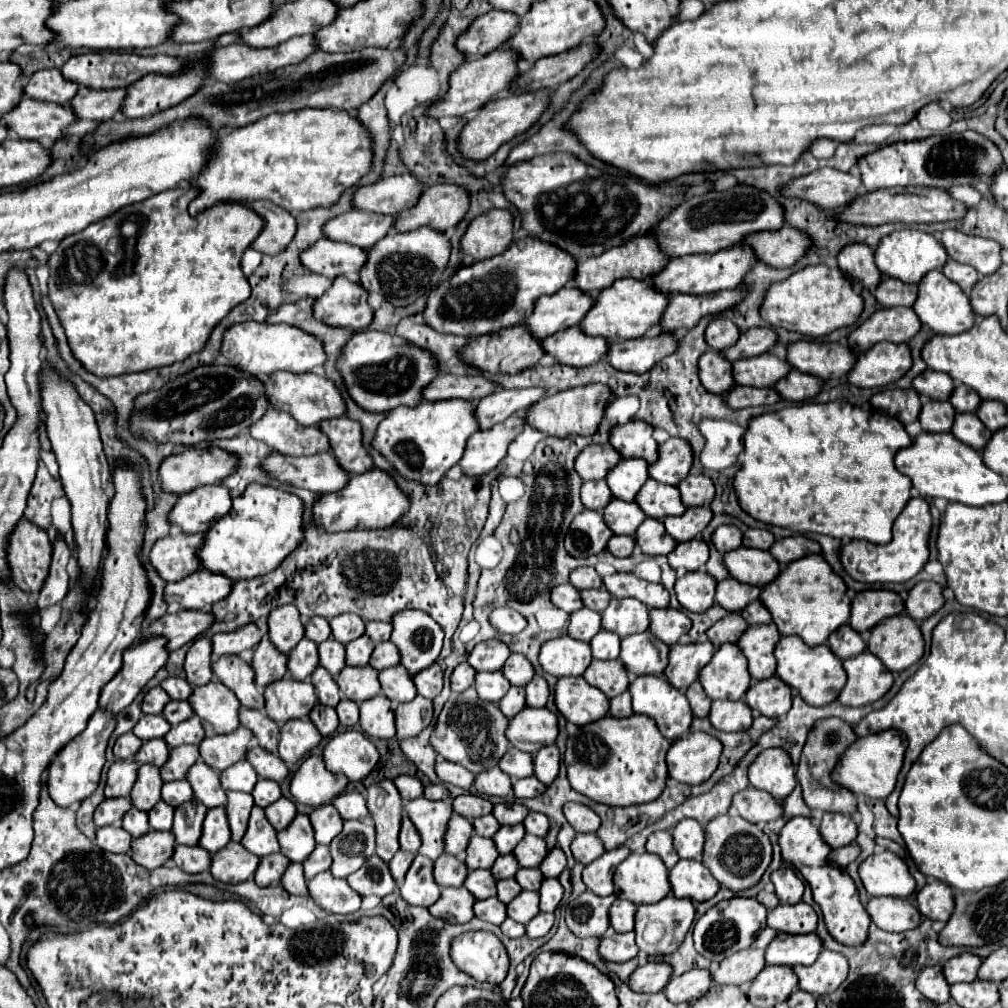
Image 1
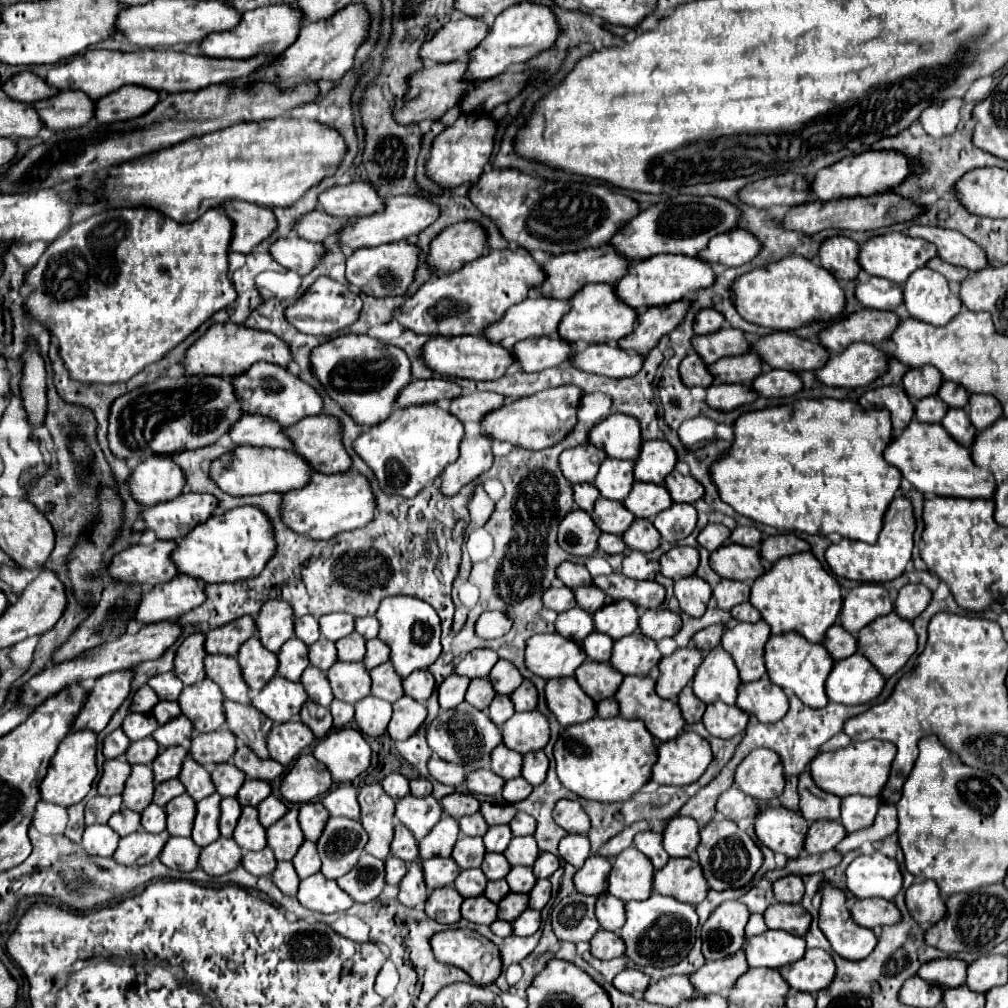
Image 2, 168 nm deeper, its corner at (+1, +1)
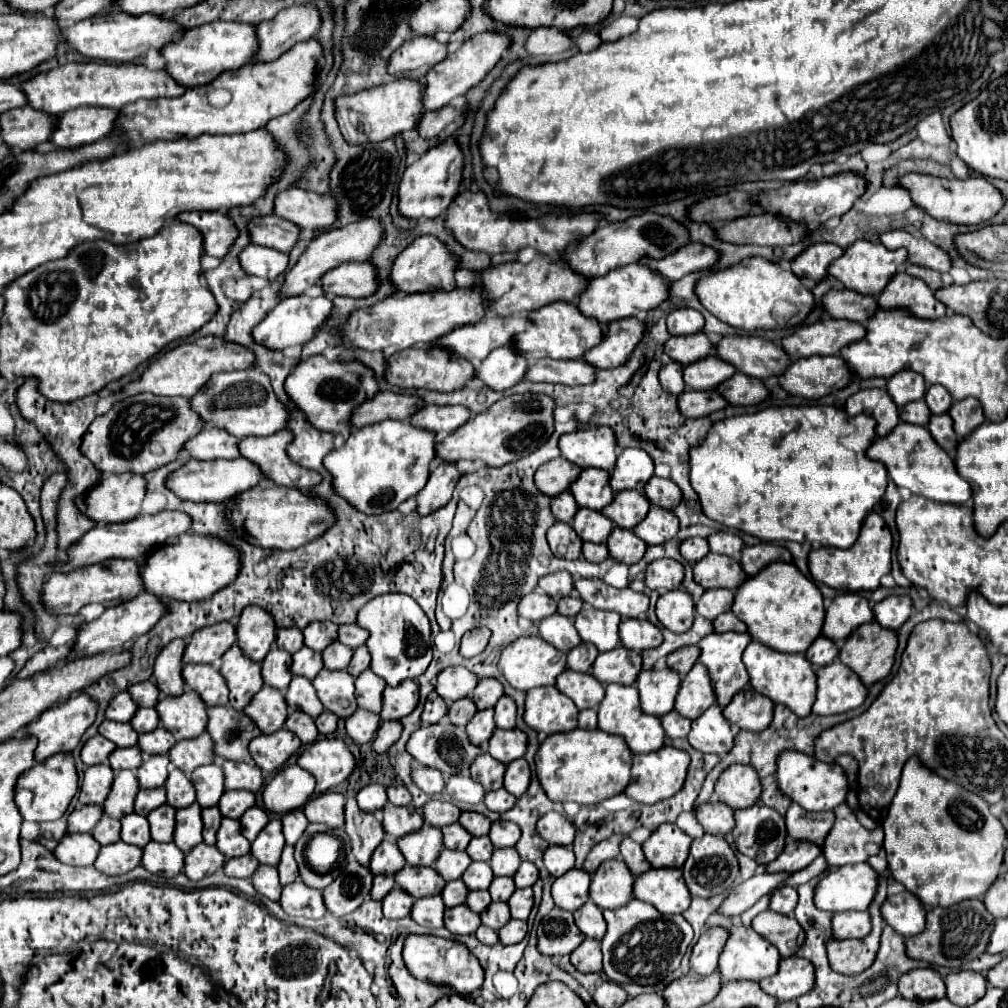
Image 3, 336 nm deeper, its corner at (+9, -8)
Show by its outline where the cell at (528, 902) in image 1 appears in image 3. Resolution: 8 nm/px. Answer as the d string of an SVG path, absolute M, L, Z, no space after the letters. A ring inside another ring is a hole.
M491 903L483 913L481 913L481 921L483 925L491 927L491 929L501 929L507 921L511 919L509 915L509 905L507 903Z

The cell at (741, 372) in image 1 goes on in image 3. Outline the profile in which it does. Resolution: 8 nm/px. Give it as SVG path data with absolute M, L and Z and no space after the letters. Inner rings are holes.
M709 355L697 363L691 363L683 371L683 379L689 391L715 391L719 383L735 375L735 367L723 359Z

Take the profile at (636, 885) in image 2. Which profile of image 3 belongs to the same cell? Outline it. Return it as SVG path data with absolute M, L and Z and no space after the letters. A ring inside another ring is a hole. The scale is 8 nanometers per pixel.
M609 859L601 863L591 881L589 897L601 909L617 909L633 899L633 873L621 863L621 859Z

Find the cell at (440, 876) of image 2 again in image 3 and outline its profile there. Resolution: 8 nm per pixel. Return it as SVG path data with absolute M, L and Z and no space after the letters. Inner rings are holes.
M405 865L393 877L395 877L395 883L401 889L405 889L413 899L421 899L427 895L439 895L445 887L445 881L441 879L441 875L437 875L437 871L433 871L433 867Z

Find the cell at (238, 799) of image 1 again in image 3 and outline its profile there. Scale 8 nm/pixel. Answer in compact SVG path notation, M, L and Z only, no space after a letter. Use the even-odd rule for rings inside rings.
M209 807L203 809L203 841L209 845L217 843L217 827L221 825L221 811L219 807Z

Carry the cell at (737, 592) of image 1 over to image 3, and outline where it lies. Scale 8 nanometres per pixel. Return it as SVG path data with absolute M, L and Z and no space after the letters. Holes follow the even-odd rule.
M707 589L703 597L697 601L697 613L709 621L713 621L721 613L731 611L731 607L733 607L733 591L729 589Z

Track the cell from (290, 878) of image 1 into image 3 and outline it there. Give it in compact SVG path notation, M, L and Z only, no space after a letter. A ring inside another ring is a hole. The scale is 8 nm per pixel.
M261 865L255 875L253 875L253 887L269 897L271 901L279 901L281 897L281 883L279 883L279 875L277 875L277 869L275 867L269 867L269 865Z

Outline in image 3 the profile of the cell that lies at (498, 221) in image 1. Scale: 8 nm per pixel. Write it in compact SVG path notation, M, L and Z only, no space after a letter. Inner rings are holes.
M433 235L417 237L393 263L391 279L399 291L425 293L425 291L451 291L455 287L455 271L459 269L459 257L447 249L447 243Z

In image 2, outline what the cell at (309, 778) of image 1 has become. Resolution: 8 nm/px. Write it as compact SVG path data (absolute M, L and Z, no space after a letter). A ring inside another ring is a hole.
M301 754L295 760L295 766L281 780L281 796L287 802L303 804L323 796L331 788L333 780L329 770L313 758L313 754Z

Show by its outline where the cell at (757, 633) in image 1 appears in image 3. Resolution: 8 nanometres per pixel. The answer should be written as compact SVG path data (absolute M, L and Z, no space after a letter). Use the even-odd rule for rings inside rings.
M711 633L699 641L699 663L709 667L715 681L717 703L725 707L735 693L749 685L749 673L743 665L743 651L751 643L749 633Z

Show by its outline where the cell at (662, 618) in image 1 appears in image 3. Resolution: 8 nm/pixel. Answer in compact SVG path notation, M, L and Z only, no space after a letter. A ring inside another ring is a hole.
M625 619L619 627L619 639L627 649L643 651L649 647L659 647L663 643L661 629L647 619Z

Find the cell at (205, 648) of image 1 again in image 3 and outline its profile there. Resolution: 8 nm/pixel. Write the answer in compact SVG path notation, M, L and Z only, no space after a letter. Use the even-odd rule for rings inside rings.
M173 639L155 659L153 675L163 695L181 695L185 691L185 679L181 679L185 639Z

